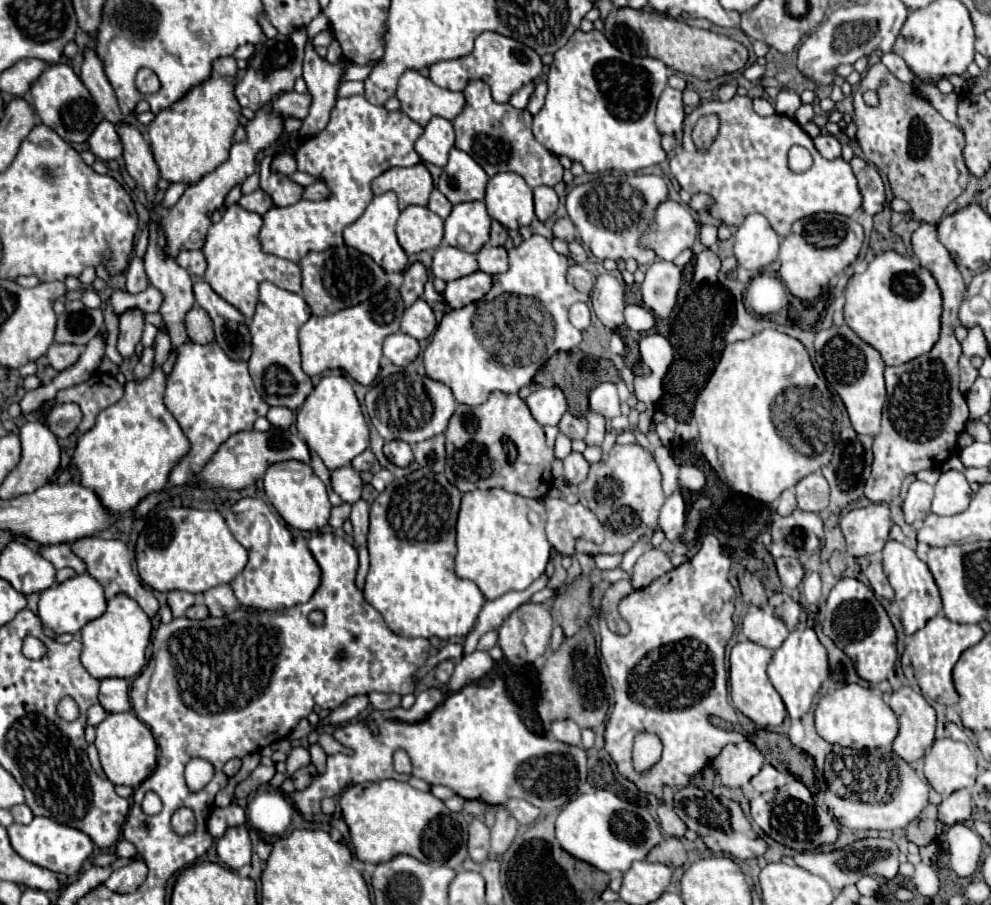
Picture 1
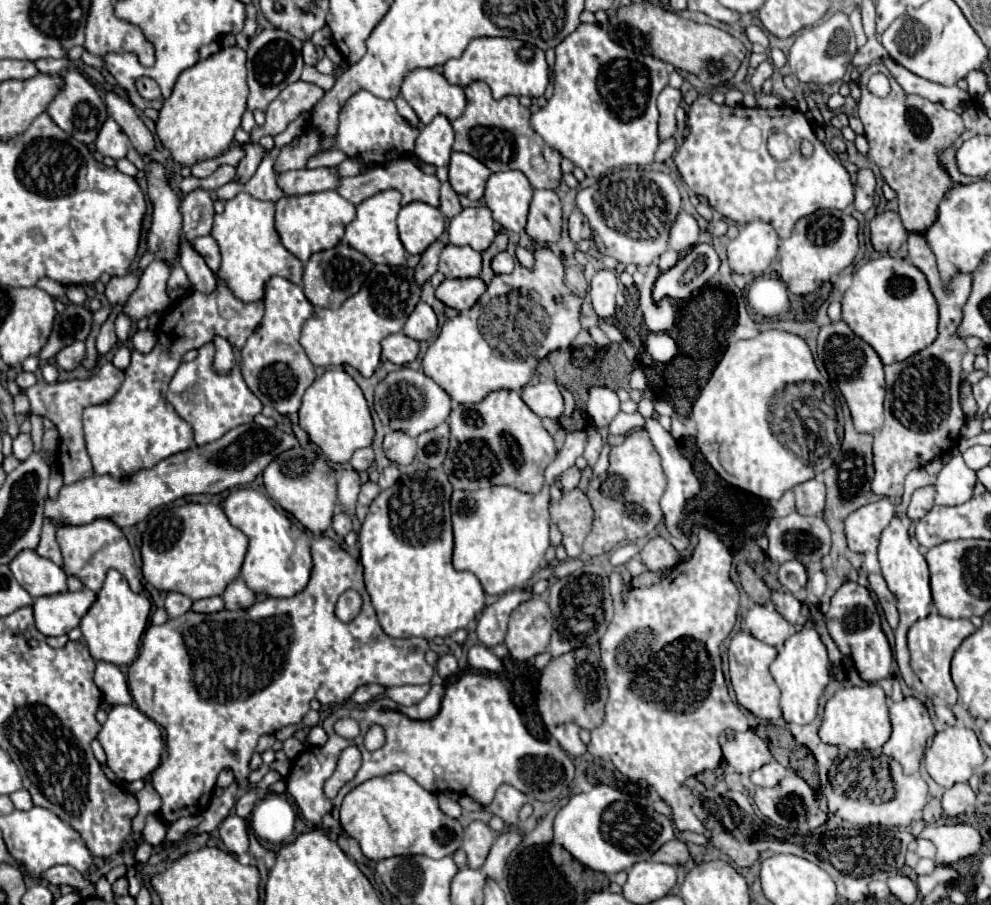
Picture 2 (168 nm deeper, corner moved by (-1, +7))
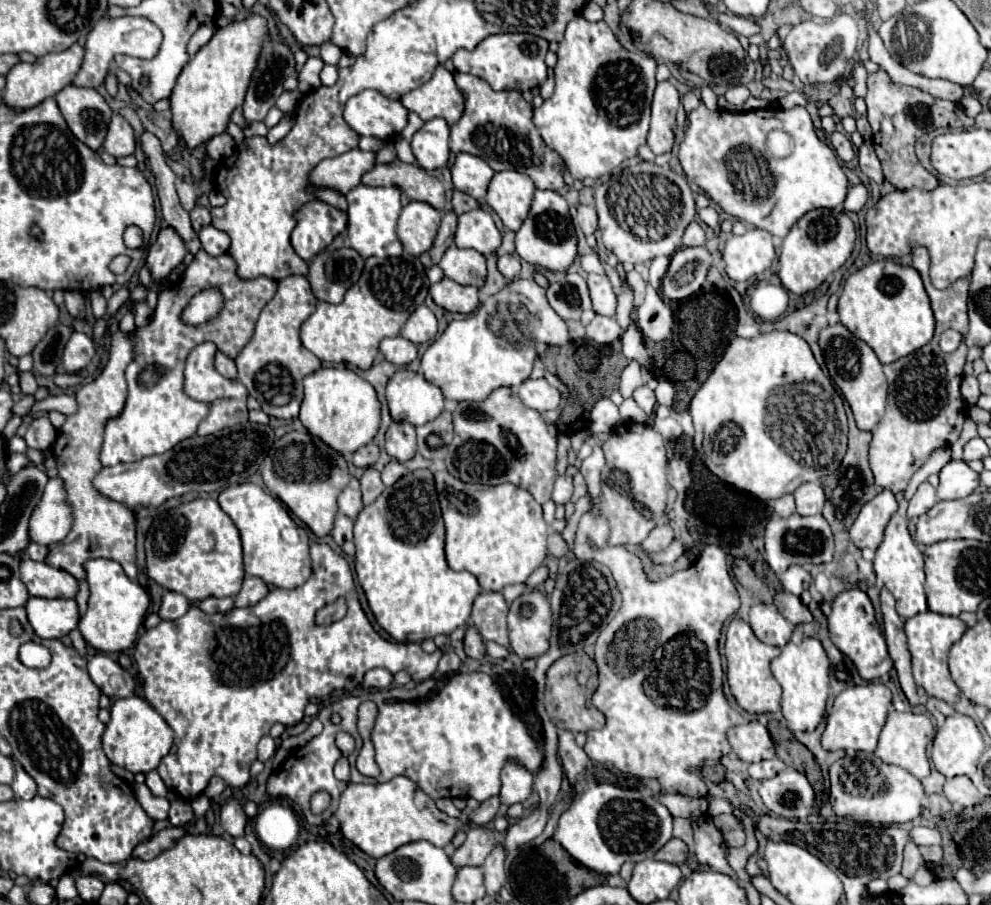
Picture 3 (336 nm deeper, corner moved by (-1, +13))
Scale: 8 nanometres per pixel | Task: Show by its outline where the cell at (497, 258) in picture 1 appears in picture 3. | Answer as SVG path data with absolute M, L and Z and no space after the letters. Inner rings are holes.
M501 256L497 260L497 268L499 272L507 278L507 280L515 280L519 276L519 270L521 270L521 262L517 256Z

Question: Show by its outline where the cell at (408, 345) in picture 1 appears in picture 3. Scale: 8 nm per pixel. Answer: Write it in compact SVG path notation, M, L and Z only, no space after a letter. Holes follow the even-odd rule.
M393 336L393 338L381 340L379 350L387 362L397 364L397 366L407 366L409 362L413 362L417 358L415 344L405 340L403 336Z

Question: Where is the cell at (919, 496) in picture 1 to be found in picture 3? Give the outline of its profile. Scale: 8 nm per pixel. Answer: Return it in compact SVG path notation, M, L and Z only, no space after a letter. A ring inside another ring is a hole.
M929 482L919 484L917 492L915 492L913 498L909 500L907 518L917 518L917 516L925 514L925 512L935 504L935 502L937 502L937 490L935 490Z

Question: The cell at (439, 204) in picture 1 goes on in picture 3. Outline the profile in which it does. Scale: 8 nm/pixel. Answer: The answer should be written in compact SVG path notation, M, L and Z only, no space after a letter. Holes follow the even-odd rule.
M455 190L451 202L453 202L453 210L455 210L455 214L463 214L463 212L469 212L469 210L481 208L479 202L477 202L475 198L471 198L471 196L467 196L467 194L459 192L459 190Z

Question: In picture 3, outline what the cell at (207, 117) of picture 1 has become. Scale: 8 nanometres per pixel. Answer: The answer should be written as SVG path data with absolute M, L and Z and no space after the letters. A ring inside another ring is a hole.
M249 14L245 20L233 20L217 28L213 38L187 62L169 100L173 126L181 132L189 148L207 144L215 134L225 132L231 112L243 104L265 40L269 40L267 20L259 14Z

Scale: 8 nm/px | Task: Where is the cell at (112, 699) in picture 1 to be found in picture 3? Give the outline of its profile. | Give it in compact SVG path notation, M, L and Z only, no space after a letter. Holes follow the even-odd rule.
M95 654L87 662L87 670L89 670L89 676L95 682L95 686L105 696L125 698L135 692L135 678L105 654Z

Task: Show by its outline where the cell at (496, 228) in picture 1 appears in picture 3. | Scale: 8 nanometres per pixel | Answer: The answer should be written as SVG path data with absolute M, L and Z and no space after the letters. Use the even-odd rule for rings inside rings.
M491 254L487 258L487 270L489 270L489 274L487 274L487 282L485 282L485 288L483 288L485 294L497 294L499 290L503 290L507 286L507 280L501 276L501 272L495 266L495 262L497 262L497 256Z

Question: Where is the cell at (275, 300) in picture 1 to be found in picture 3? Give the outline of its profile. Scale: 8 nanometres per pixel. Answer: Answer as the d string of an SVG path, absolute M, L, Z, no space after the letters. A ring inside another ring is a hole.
M289 276L279 280L277 294L263 308L253 338L235 360L239 382L249 390L249 396L261 404L261 410L267 416L283 420L297 418L303 400L301 380L321 368L321 360L311 354L299 340L299 326L315 312L315 304L317 298L313 296L305 276Z

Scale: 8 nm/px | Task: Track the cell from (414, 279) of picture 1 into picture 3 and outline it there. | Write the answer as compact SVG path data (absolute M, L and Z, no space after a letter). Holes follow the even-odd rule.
M453 210L443 212L443 216L441 216L441 226L439 226L435 244L433 244L433 248L429 250L429 256L433 258L433 264L437 264L437 262L441 260L441 256L443 256L443 252L453 244L455 230L457 230L457 214L455 214Z

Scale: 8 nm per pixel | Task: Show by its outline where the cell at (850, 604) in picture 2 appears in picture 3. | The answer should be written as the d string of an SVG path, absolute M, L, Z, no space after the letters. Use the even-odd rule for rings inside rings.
M845 590L833 600L833 612L829 614L829 638L831 642L855 664L863 680L875 680L893 668L885 638L877 626L875 610L869 596L861 590Z

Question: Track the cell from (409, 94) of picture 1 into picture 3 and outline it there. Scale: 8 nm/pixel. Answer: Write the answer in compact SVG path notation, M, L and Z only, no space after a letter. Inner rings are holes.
M437 66L433 78L407 92L401 98L401 104L423 120L445 118L449 126L453 126L463 114L463 94L457 90L453 74L445 66Z

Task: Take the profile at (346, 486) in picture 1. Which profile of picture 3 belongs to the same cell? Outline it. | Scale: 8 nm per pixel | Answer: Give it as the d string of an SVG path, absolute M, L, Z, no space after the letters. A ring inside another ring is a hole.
M351 478L349 486L341 492L339 496L339 512L349 516L349 518L357 518L357 514L361 512L363 502L361 502L361 490L359 490L359 480Z

